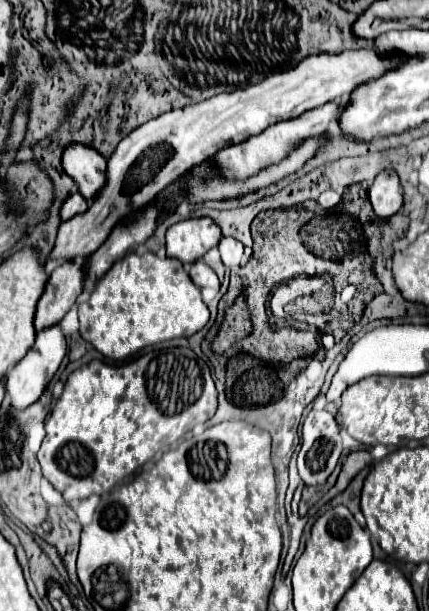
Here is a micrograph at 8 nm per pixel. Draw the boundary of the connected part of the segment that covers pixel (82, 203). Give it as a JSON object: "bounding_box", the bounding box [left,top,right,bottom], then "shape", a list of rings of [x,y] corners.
{"bounding_box":[61,194,89,222],"shape":[[[71,194],[67,198],[67,202],[63,204],[63,208],[61,208],[61,220],[65,222],[65,220],[81,214],[81,212],[85,212],[85,208],[89,208],[87,200],[83,196],[79,196],[79,194]]]}

